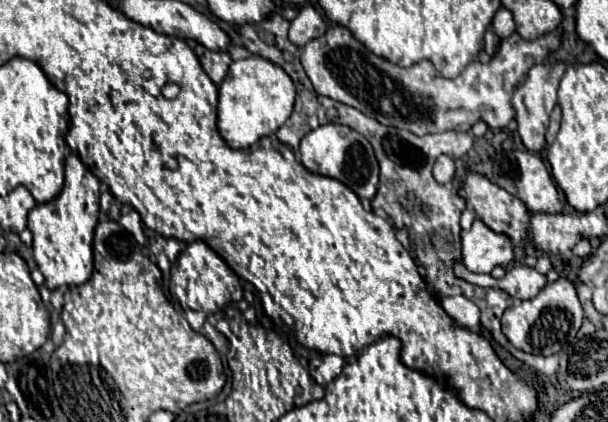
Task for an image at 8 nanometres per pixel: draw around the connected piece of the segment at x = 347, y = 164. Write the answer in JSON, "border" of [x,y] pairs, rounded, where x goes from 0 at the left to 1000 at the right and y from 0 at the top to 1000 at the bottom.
{"border":[[[535,294],[535,299],[512,308],[495,332],[495,389],[512,408],[544,417],[544,422],[564,431],[590,469],[613,474],[620,460],[623,389],[620,389],[620,374],[613,365],[613,351],[597,318],[577,308],[564,294]]]}

